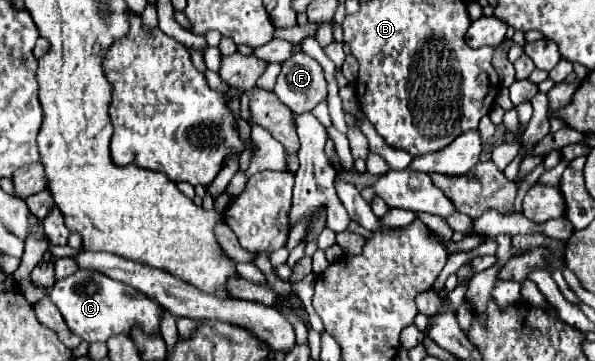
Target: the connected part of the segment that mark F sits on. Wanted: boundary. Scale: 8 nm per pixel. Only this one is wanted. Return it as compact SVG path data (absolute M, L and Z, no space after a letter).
M299 51L281 65L273 93L287 105L295 115L299 111L311 111L315 105L327 99L327 81L323 67Z

